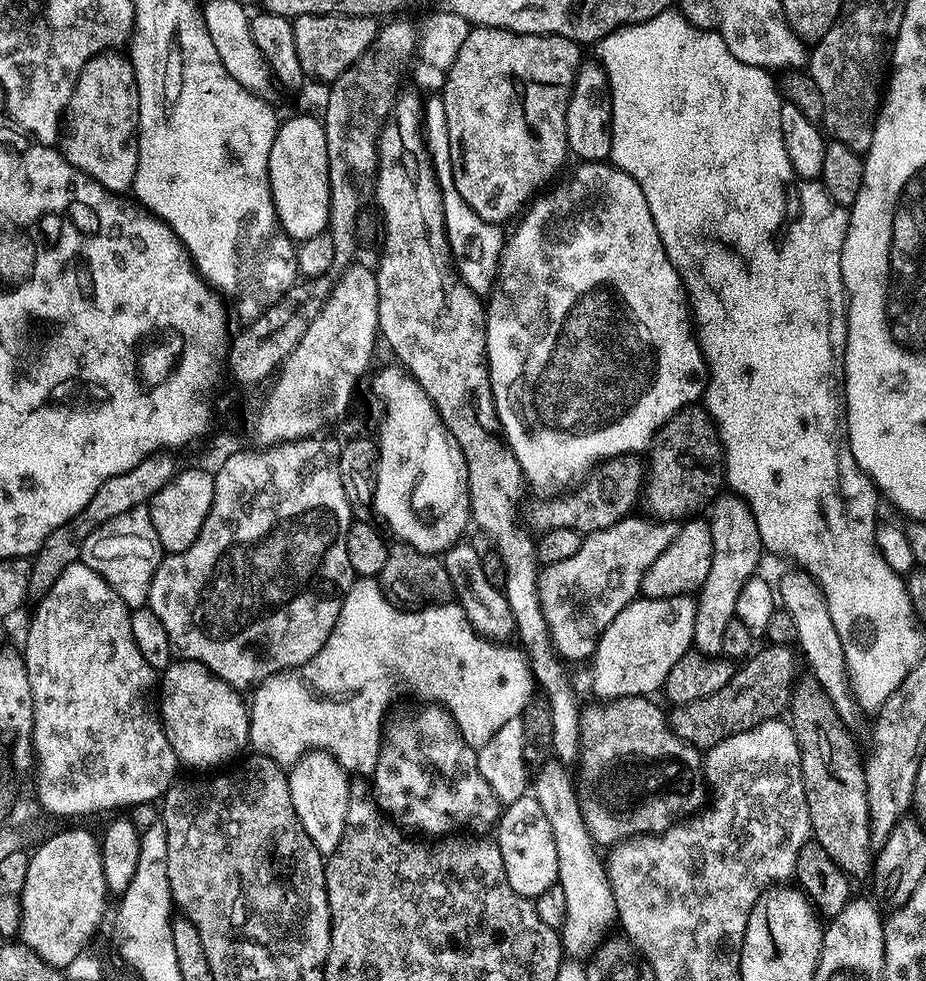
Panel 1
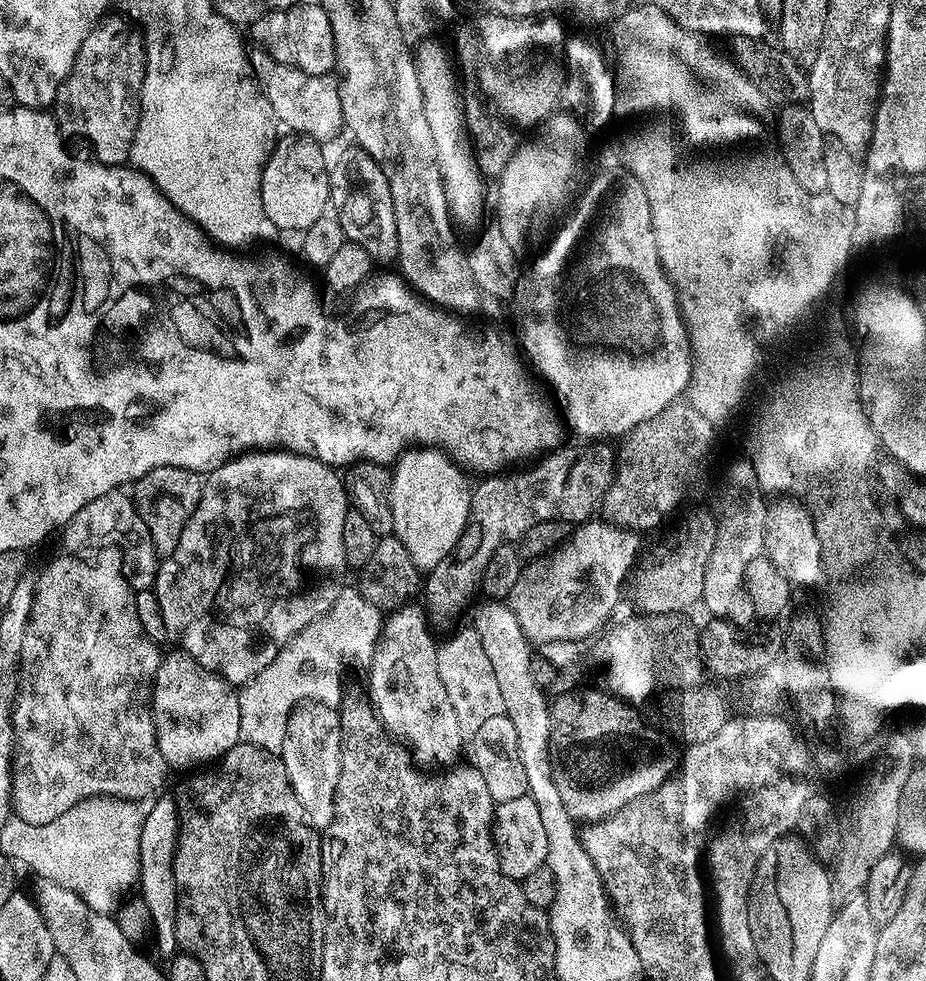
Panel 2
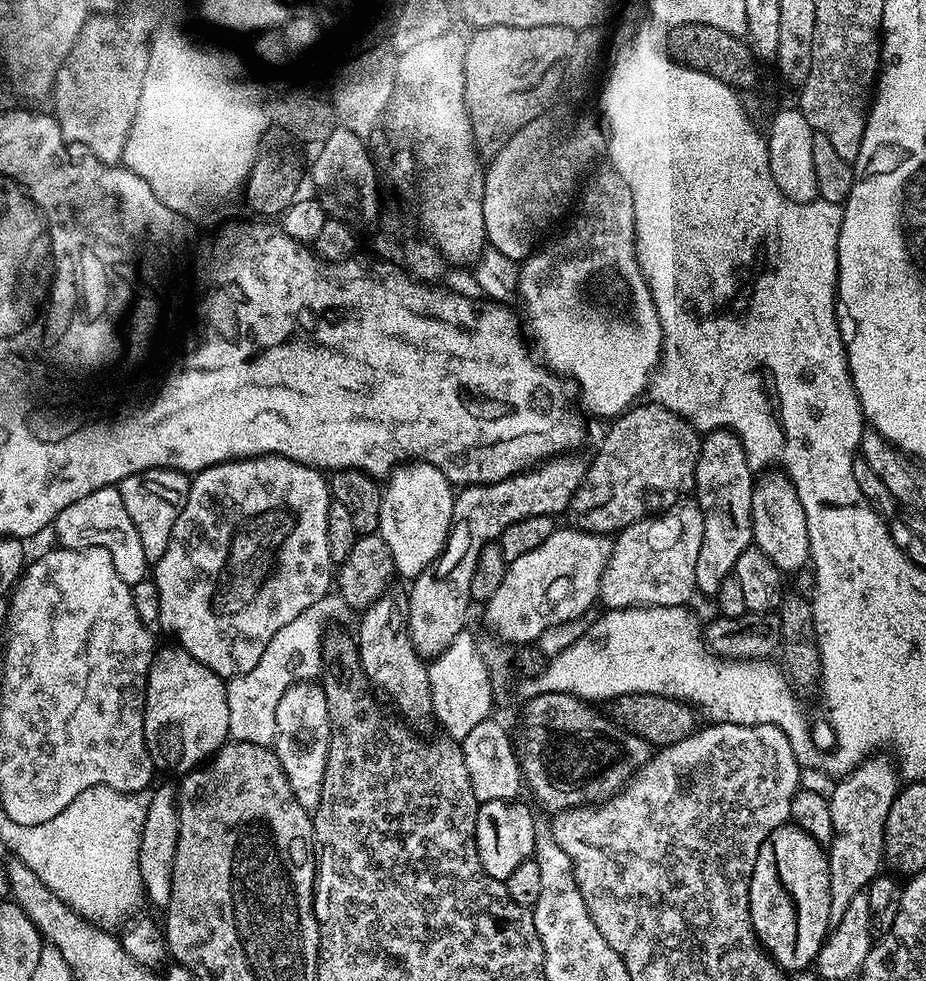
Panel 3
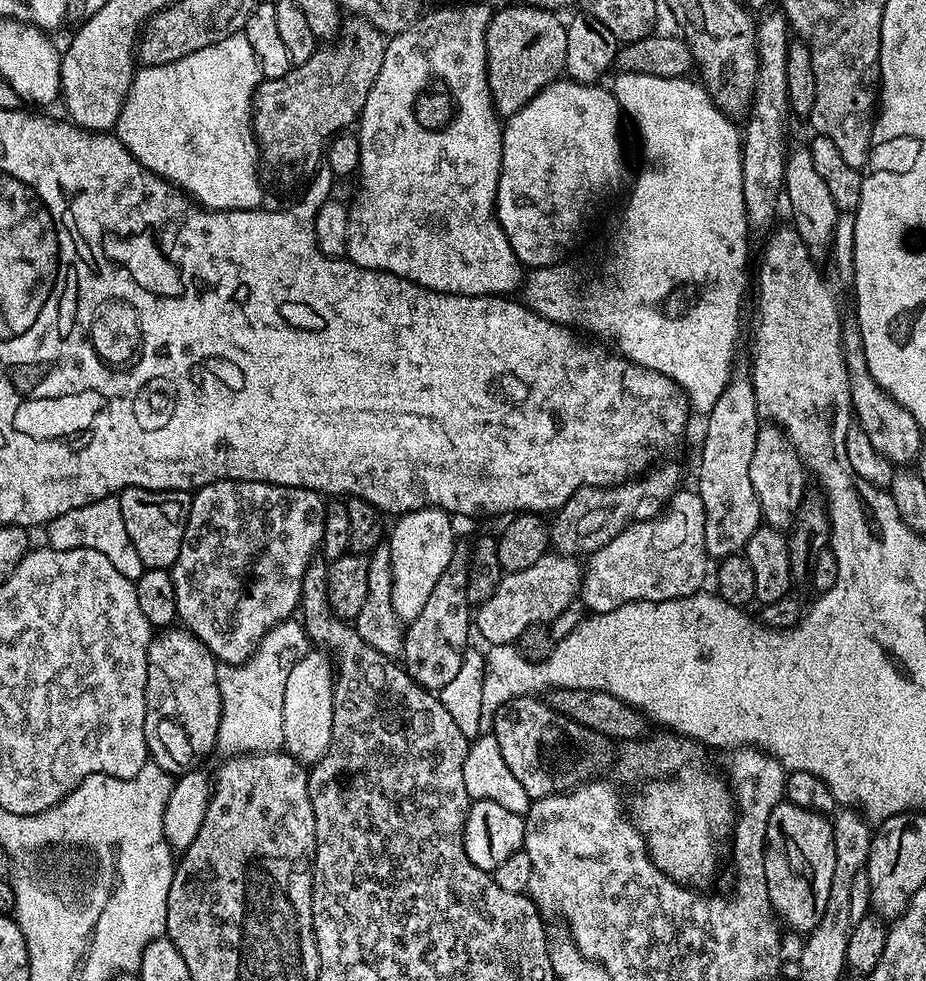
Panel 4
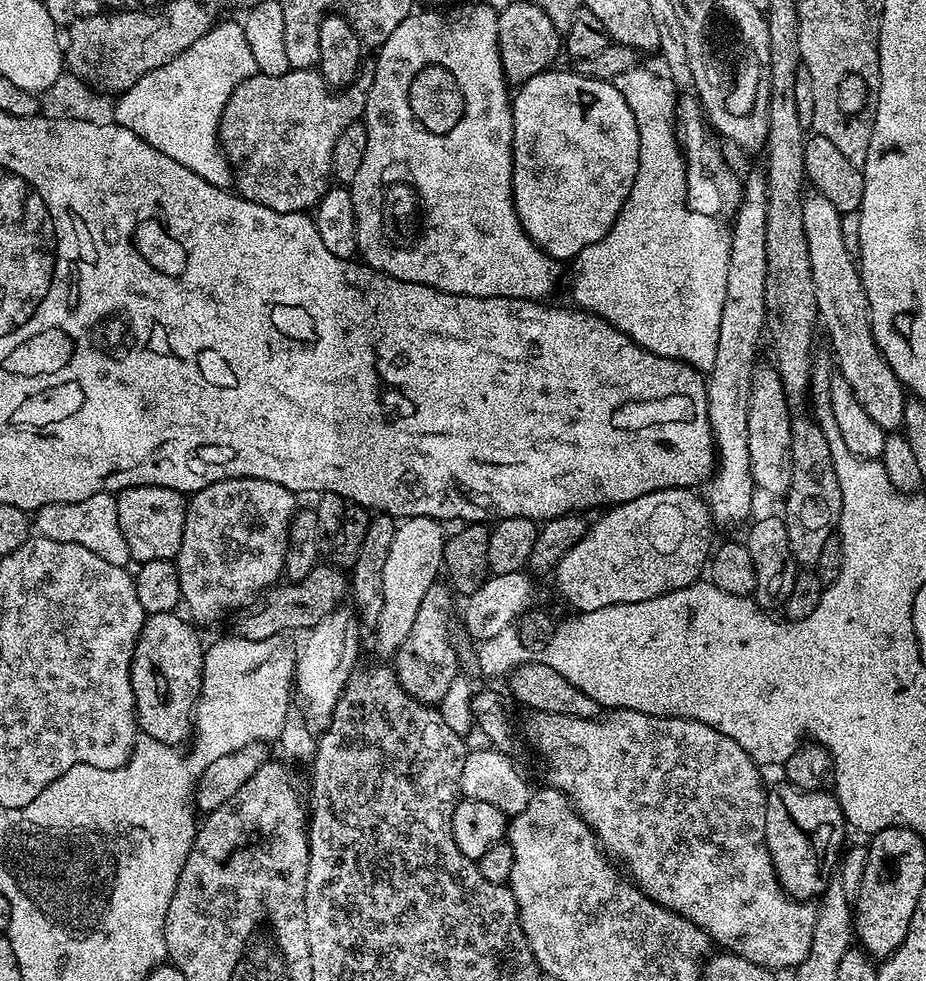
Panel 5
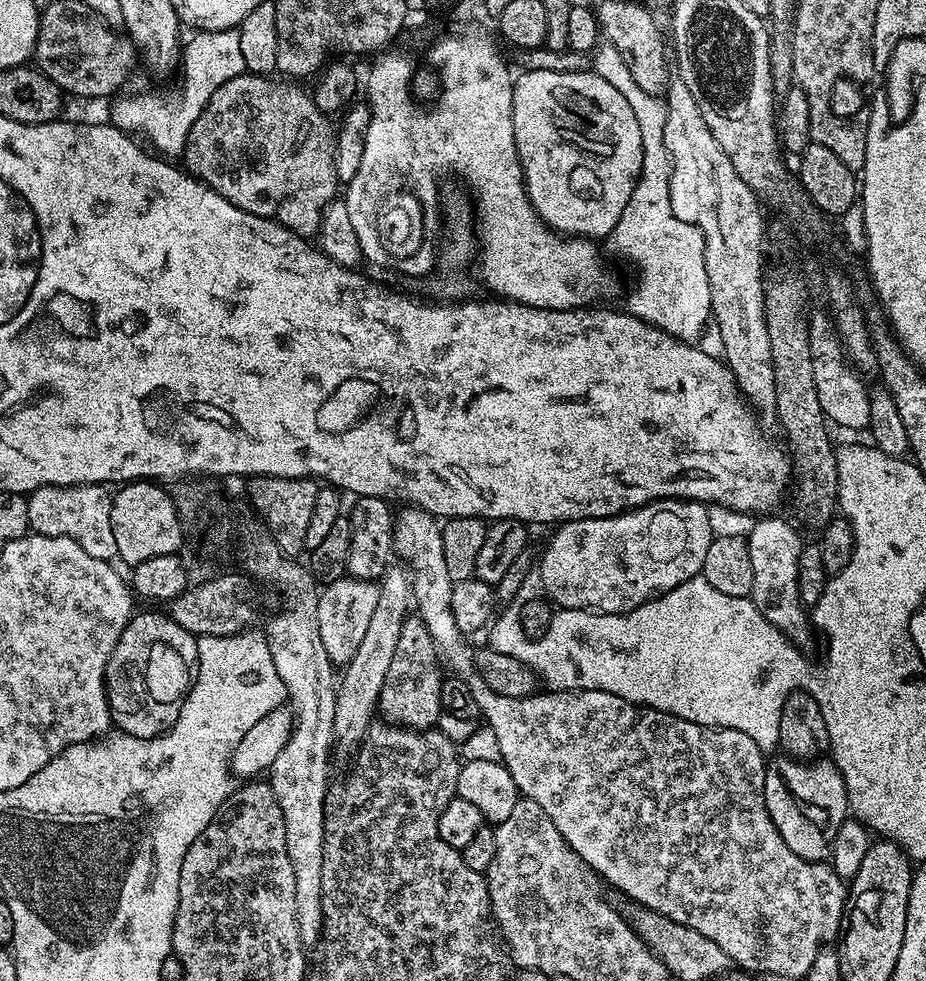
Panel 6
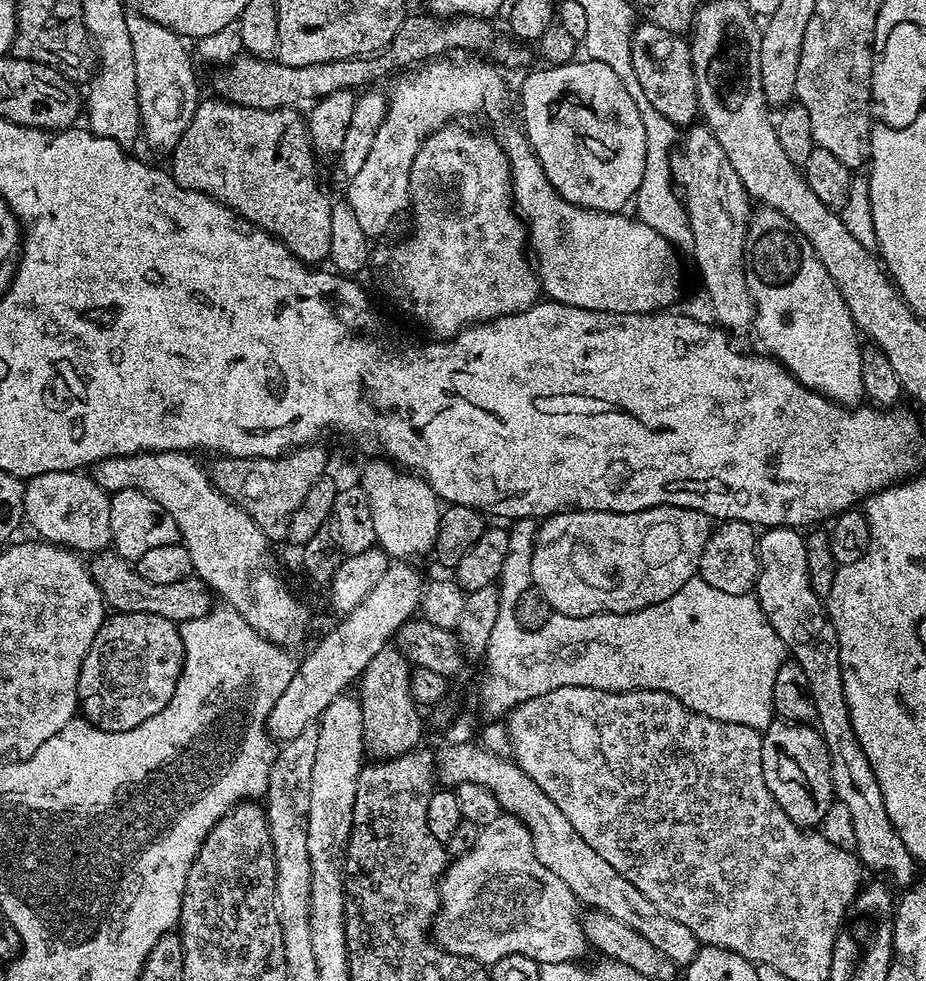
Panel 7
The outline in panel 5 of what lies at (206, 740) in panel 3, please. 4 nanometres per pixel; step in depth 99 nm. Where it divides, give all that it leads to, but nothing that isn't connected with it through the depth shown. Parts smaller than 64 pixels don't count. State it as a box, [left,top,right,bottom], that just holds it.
[132,612,205,746]

